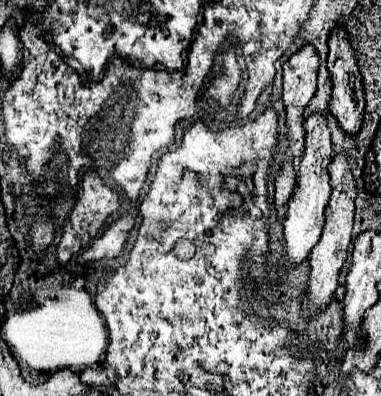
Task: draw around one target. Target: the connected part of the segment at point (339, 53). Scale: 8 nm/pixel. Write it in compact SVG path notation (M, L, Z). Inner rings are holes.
M339 27L333 29L331 37L329 37L329 59L327 59L327 69L331 73L331 81L333 81L333 93L331 93L331 101L329 101L329 111L337 117L339 127L347 133L347 135L355 135L361 129L363 123L363 115L365 115L365 97L363 97L363 83L361 83L361 73L357 69L357 61L353 55L353 49L347 41L347 33Z

